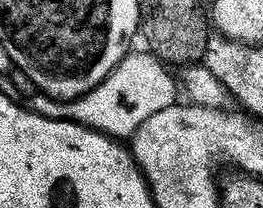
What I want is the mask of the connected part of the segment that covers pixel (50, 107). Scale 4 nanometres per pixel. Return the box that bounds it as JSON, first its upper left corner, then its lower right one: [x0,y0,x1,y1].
[19,49,179,141]

